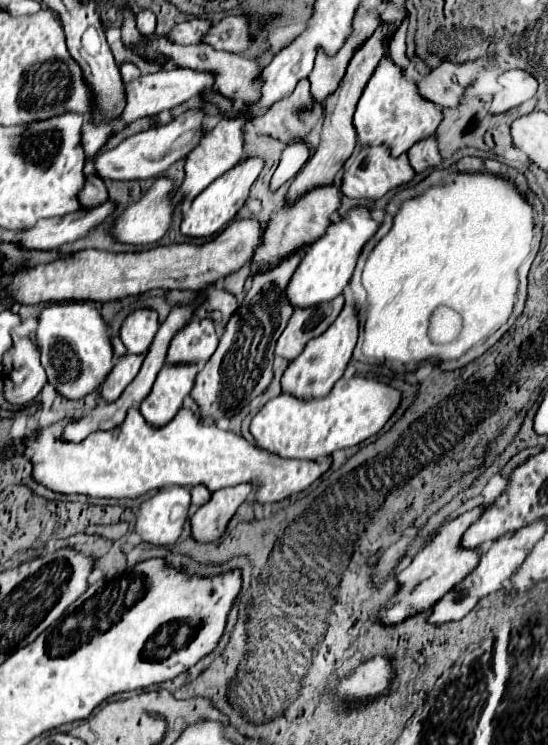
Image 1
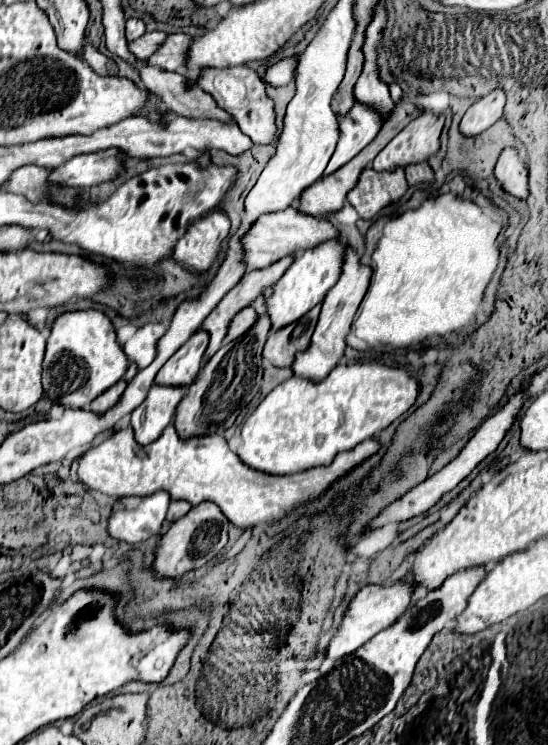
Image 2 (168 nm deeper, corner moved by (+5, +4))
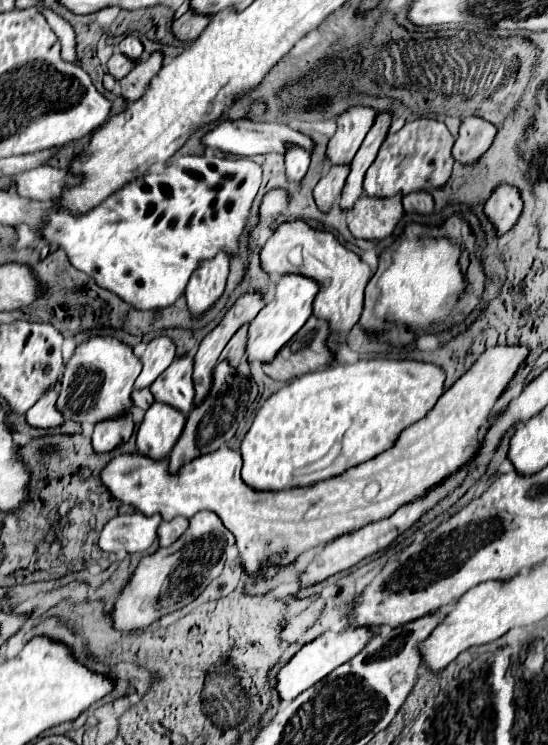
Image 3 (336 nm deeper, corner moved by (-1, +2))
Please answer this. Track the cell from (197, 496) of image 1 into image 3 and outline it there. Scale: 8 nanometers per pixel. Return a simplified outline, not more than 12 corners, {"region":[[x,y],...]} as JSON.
{"region":[[172,518],[158,528],[160,546],[170,546],[188,528],[186,518]]}

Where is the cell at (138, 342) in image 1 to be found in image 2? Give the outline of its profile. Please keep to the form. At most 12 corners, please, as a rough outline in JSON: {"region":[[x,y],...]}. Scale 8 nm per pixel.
{"region":[[144,324],[124,344],[142,370],[156,358],[166,326]]}

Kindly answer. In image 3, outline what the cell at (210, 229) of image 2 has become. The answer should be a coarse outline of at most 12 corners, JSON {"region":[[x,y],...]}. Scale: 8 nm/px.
{"region":[[230,256],[202,260],[186,286],[192,314],[224,292]]}

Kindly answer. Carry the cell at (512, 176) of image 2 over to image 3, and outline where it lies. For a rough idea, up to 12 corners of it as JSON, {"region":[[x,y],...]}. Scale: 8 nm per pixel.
{"region":[[498,184],[484,212],[508,232],[522,212],[520,190]]}

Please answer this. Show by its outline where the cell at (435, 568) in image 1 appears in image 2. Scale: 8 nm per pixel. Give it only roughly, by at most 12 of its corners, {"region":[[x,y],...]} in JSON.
{"region":[[408,582],[364,586],[326,658],[338,660],[392,626],[414,596]]}

